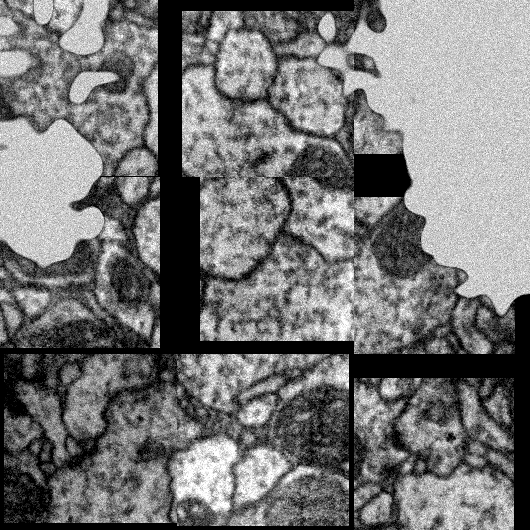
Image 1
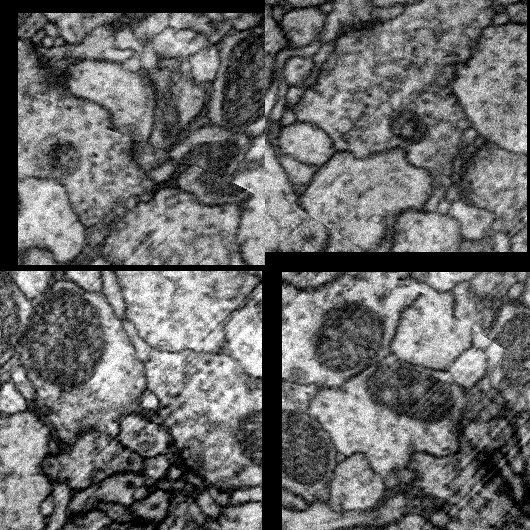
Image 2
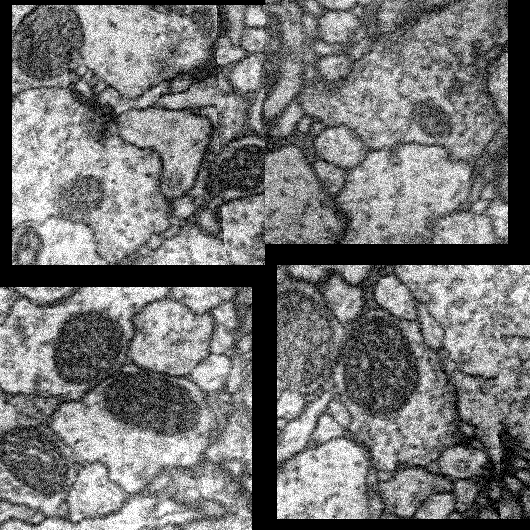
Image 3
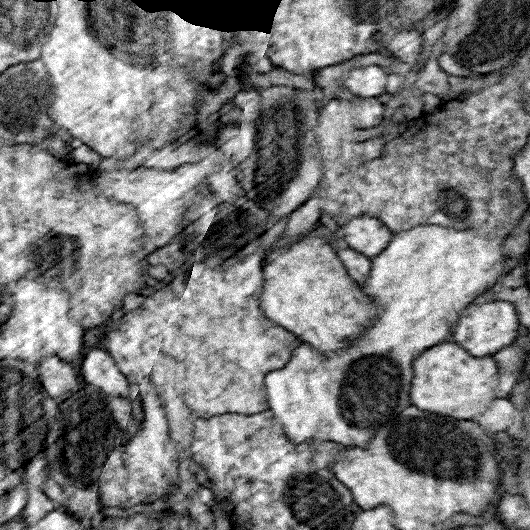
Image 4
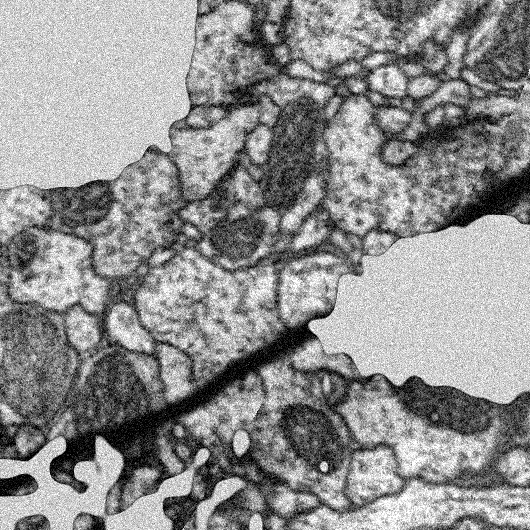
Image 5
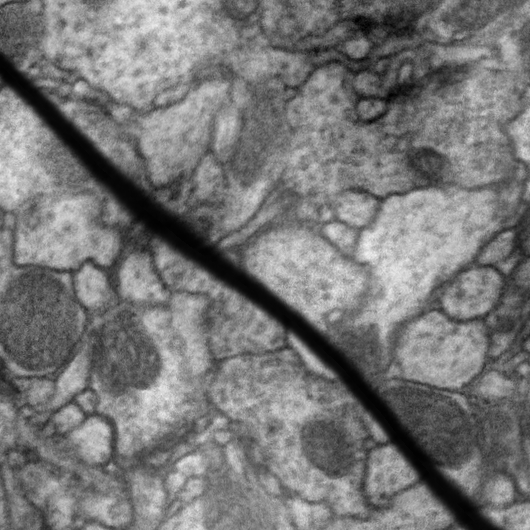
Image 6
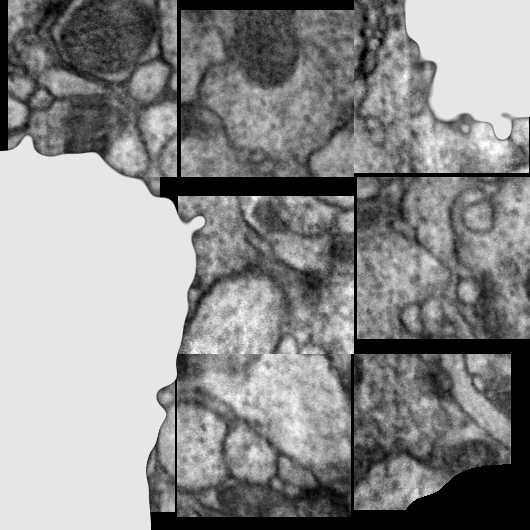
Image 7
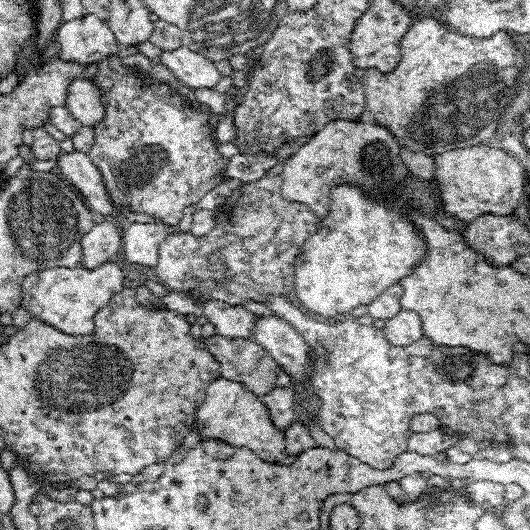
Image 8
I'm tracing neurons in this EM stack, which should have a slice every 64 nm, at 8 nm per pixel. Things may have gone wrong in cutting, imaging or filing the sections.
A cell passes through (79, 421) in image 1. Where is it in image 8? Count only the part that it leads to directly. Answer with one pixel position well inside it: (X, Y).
(232, 411)

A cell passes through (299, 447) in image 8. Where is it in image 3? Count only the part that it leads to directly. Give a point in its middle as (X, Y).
(254, 41)

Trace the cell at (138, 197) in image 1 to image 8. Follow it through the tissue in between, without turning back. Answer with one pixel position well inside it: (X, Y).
(404, 328)

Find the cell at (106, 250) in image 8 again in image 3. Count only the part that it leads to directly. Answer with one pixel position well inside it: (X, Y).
(346, 303)

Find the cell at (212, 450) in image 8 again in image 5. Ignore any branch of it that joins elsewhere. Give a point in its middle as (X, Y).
(200, 118)

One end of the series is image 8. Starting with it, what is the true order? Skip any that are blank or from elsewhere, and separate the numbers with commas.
8, 7, 6, 5, 4, 3, 2, 1

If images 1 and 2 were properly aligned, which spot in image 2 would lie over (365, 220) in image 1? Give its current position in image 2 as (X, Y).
(312, 400)

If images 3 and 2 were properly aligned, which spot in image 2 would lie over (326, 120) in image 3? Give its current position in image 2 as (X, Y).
(294, 119)

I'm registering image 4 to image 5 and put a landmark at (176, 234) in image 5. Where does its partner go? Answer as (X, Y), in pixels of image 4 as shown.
(148, 280)

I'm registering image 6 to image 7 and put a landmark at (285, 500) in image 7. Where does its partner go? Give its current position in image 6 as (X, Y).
(524, 264)

